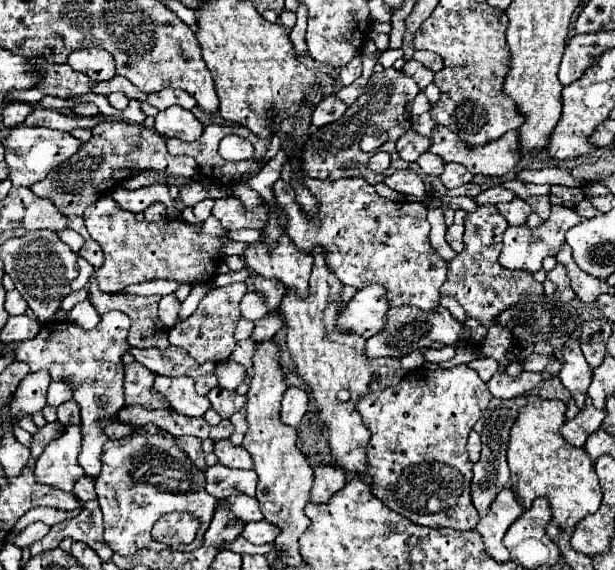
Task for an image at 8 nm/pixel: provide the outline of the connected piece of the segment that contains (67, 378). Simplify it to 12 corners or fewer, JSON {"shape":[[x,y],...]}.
{"shape":[[130,318],[94,330],[44,326],[16,358],[50,370],[80,404],[86,476],[108,440],[98,420],[124,406]]}

